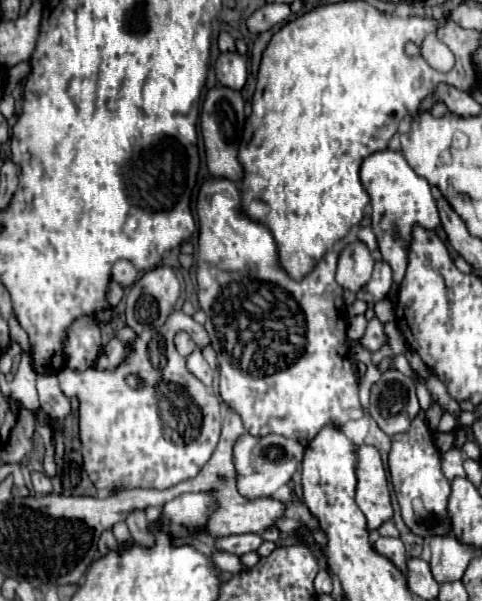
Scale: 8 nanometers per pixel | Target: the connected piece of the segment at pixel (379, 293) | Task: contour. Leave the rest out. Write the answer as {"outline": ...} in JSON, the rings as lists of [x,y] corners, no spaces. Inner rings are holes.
{"outline":[[[377,261],[371,281],[357,293],[357,297],[363,299],[365,303],[373,305],[373,303],[387,297],[387,293],[391,289],[391,283],[393,283],[391,281],[391,267],[385,261]]]}

